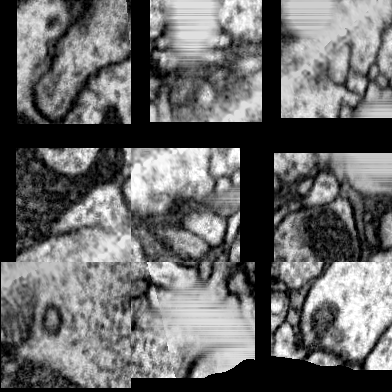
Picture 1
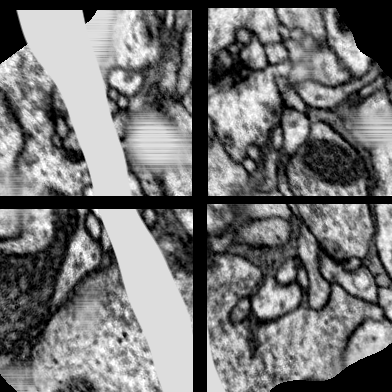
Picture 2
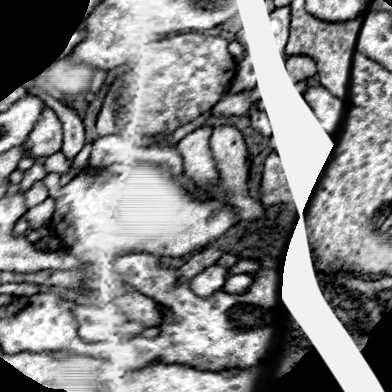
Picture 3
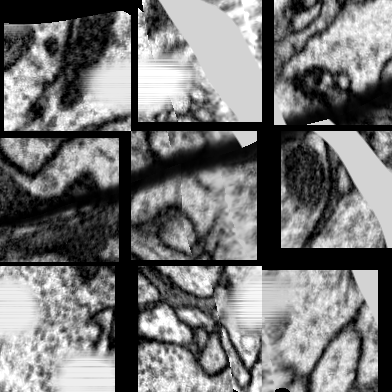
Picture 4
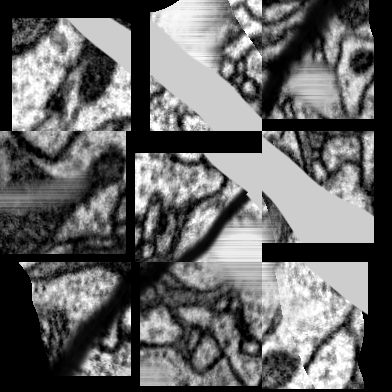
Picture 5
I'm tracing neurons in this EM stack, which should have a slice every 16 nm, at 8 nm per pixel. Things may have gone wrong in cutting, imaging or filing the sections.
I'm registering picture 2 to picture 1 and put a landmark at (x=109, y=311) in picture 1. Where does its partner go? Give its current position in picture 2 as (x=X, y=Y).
(x=216, y=343)

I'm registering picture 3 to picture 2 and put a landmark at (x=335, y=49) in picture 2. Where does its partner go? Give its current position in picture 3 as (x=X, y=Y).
(x=27, y=133)

